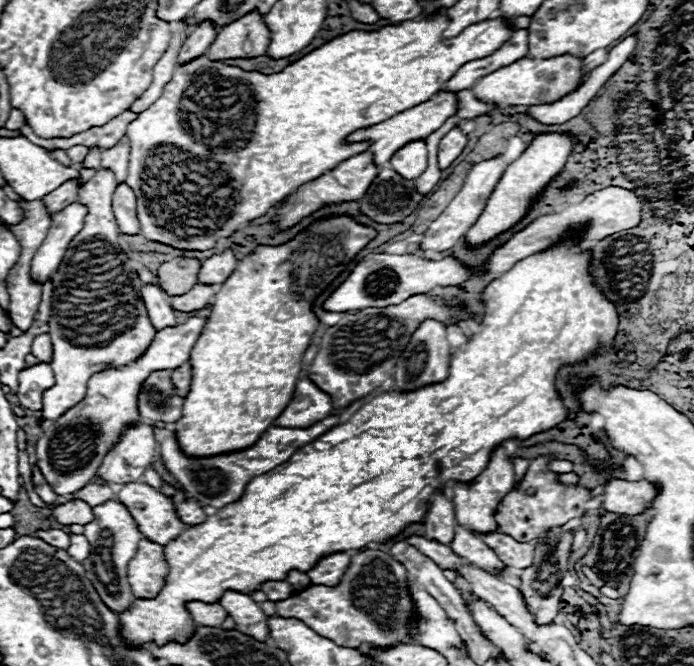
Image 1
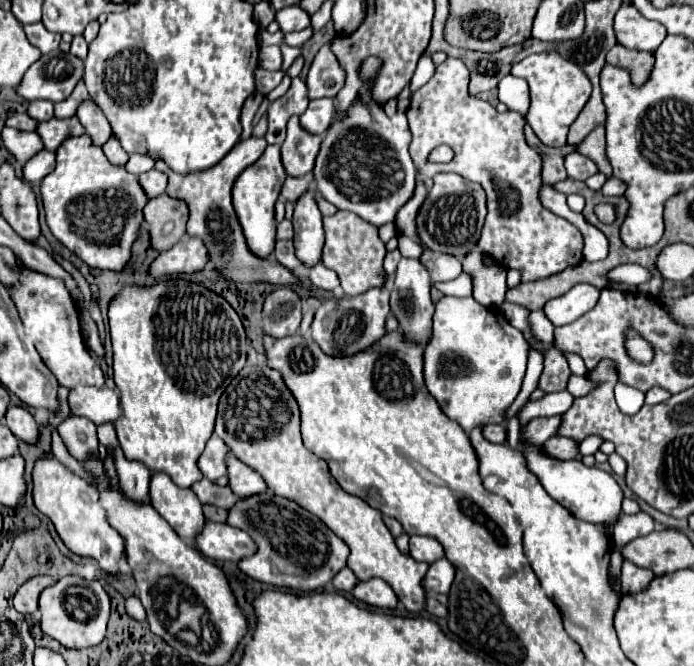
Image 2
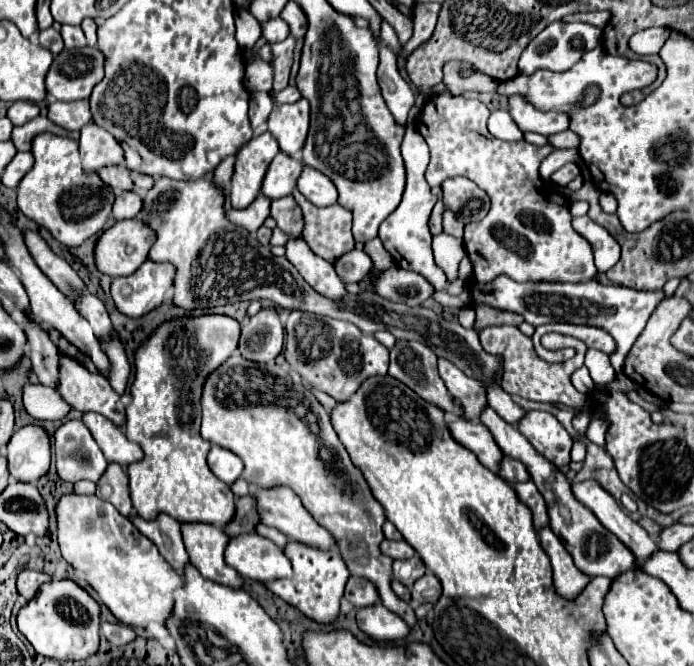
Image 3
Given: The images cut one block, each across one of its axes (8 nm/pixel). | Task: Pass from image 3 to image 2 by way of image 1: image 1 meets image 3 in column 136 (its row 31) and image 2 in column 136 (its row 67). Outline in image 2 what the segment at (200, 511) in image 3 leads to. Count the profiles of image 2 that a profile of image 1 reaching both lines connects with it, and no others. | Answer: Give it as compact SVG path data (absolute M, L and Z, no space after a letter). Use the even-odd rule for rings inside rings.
M84 134L60 144L56 150L56 168L42 180L40 194L52 234L70 252L92 268L124 268L130 258L130 246L142 224L142 208L148 202L136 174L112 166L102 148L92 146ZM166 280L160 282L156 286L150 288L138 288L138 286L126 286L112 302L110 302L110 310L108 310L108 324L110 324L110 336L112 336L112 350L114 350L114 382L120 390L120 404L124 410L124 420L120 420L120 424L116 424L116 432L118 432L118 440L120 440L120 448L126 456L126 460L138 460L142 462L152 474L164 472L172 478L172 482L180 488L190 488L192 484L200 482L204 476L198 468L198 458L206 446L206 442L210 440L212 432L214 432L214 420L216 420L216 406L218 406L218 398L222 396L222 392L226 390L228 382L232 382L232 378L244 368L246 362L246 332L242 326L240 316L236 314L236 310L218 294L214 294L212 290L204 288L202 284L194 284L188 280Z

